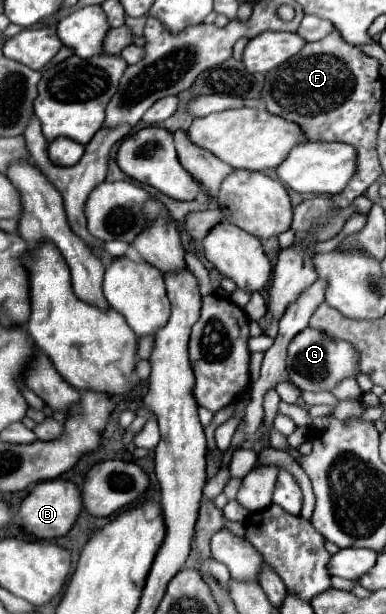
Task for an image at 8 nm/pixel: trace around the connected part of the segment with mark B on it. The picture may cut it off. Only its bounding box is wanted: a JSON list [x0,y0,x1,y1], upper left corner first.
[18,480,82,538]

